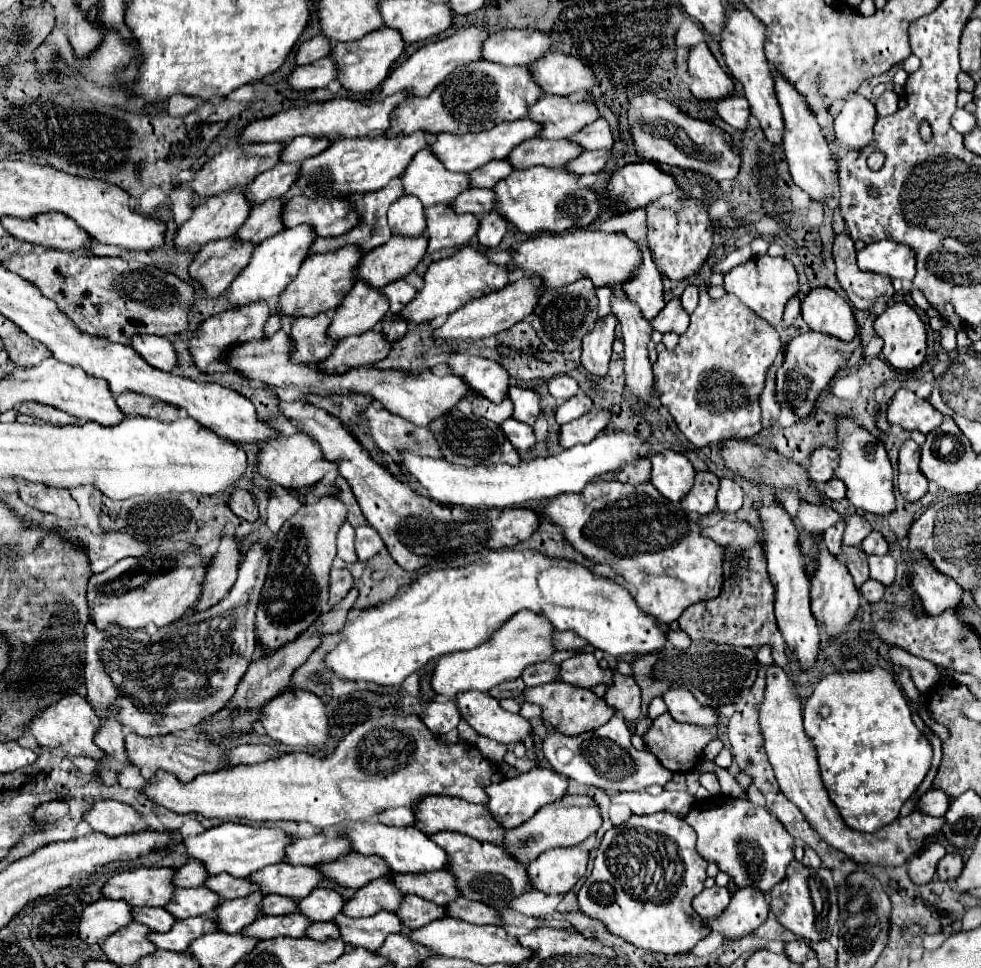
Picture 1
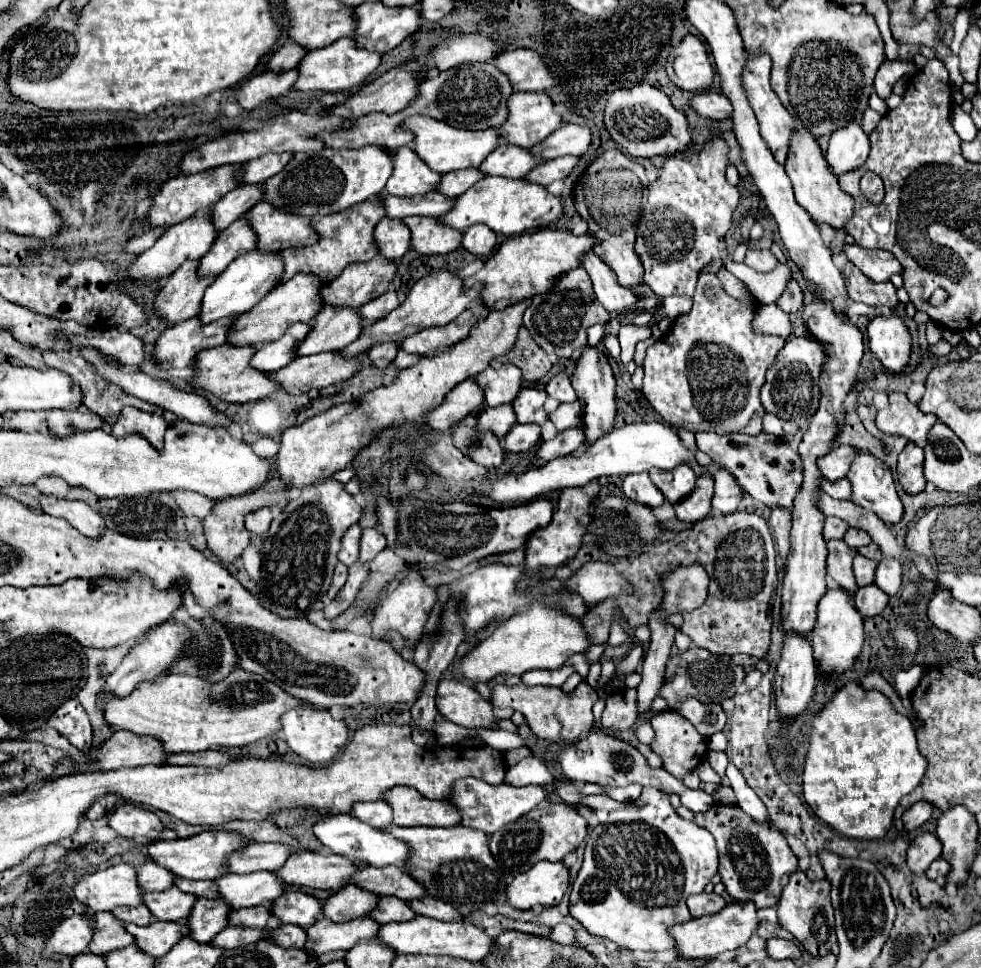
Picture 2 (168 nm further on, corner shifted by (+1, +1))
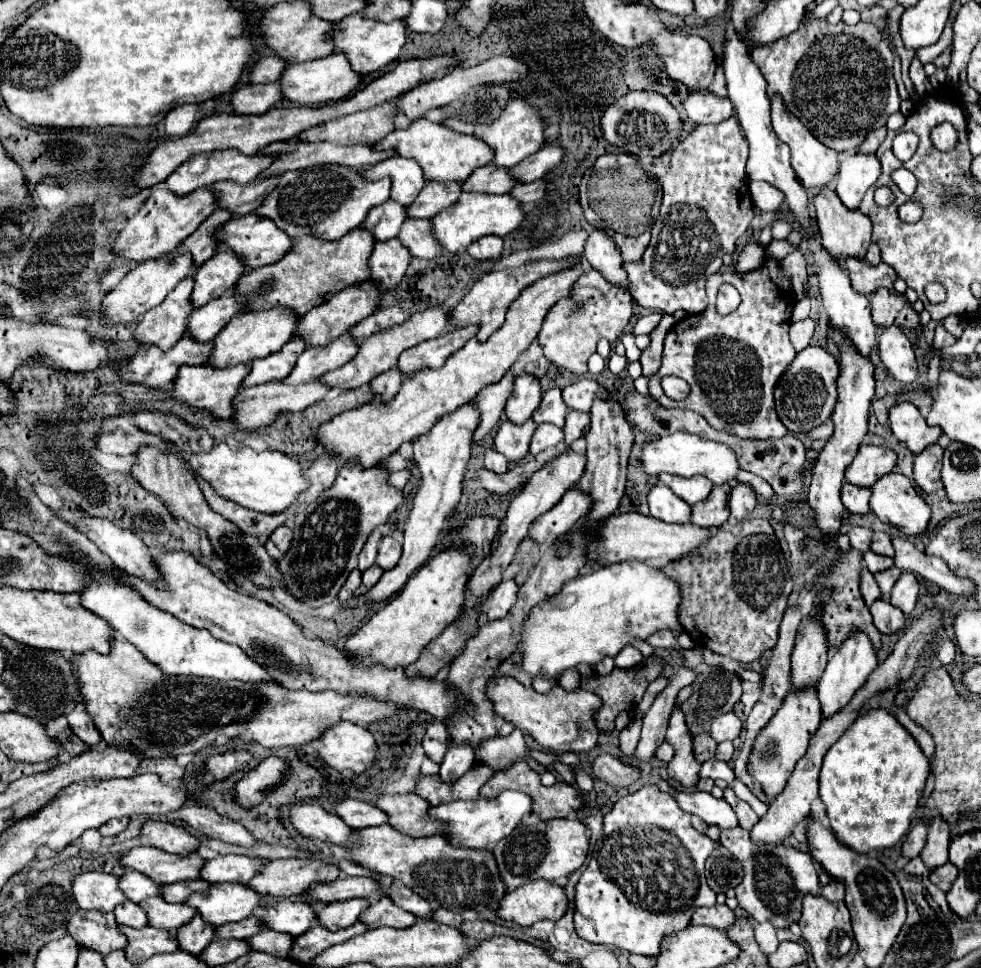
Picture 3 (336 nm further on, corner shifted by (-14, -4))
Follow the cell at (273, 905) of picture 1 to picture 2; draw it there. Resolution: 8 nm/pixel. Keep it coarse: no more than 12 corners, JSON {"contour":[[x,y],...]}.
{"contour":[[247,907],[229,913],[231,927],[265,927],[271,911]]}

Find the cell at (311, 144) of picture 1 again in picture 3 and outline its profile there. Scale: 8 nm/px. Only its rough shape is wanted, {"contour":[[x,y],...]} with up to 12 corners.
{"contour":[[280,176],[252,184],[214,184],[218,208],[244,216],[260,206]]}

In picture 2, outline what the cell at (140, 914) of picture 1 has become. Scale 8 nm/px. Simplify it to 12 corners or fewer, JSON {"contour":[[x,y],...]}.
{"contour":[[115,907],[121,921],[147,925],[153,919],[147,907]]}

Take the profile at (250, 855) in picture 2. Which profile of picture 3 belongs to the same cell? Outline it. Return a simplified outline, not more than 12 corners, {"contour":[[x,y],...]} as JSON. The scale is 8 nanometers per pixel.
{"contour":[[250,856],[206,860],[202,880],[248,884],[268,860]]}

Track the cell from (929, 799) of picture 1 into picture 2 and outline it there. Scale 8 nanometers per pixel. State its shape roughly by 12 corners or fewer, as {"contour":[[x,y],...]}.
{"contour":[[919,801],[903,813],[905,831],[929,821],[933,805]]}

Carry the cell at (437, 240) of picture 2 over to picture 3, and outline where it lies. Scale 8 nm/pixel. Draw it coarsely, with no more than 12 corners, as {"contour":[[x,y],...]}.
{"contour":[[410,218],[398,238],[416,258],[442,256],[432,220]]}

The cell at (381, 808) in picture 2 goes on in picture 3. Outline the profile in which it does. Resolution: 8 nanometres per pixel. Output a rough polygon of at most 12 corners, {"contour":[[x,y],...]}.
{"contour":[[342,800],[332,806],[352,828],[382,826],[388,814],[372,804]]}

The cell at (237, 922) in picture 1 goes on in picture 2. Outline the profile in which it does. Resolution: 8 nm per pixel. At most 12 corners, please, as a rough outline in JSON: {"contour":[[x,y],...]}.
{"contour":[[197,899],[189,937],[209,943],[227,927],[231,909],[221,899]]}

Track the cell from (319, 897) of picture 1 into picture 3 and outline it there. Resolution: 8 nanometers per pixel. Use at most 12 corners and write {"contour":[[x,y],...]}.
{"contour":[[272,902],[268,928],[302,936],[316,922],[308,902]]}

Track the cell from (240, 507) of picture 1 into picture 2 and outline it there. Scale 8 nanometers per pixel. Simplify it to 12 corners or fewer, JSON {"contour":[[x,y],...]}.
{"contour":[[269,509],[249,513],[245,527],[253,535],[269,531],[271,515]]}

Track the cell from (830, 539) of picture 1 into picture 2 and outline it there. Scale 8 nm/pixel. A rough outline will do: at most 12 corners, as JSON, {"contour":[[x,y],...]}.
{"contour":[[827,541],[827,575],[851,597],[857,591],[853,551]]}

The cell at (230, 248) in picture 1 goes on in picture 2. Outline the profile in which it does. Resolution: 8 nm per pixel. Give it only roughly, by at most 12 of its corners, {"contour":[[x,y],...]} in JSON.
{"contour":[[185,261],[163,281],[153,311],[175,325],[197,317],[215,279]]}

